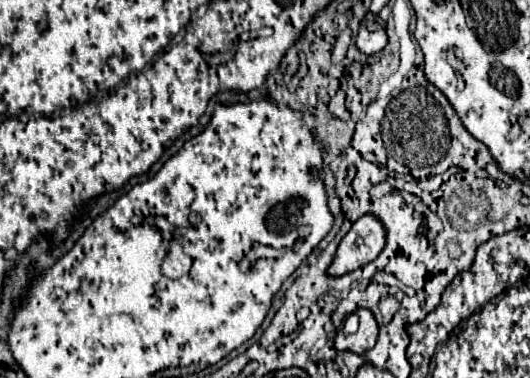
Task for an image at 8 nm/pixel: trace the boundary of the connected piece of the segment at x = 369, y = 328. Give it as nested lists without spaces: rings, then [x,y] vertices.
[[[359,309],[359,331],[353,335],[343,335],[343,331],[335,337],[335,349],[337,351],[351,351],[351,353],[365,353],[373,349],[377,341],[377,321],[369,309]]]

